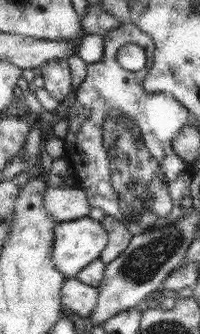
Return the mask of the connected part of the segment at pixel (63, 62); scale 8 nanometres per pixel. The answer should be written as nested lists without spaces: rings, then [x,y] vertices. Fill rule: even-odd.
[[[67,59],[52,60],[44,63],[41,70],[44,87],[52,97],[64,101],[74,90],[72,88],[72,71]]]

